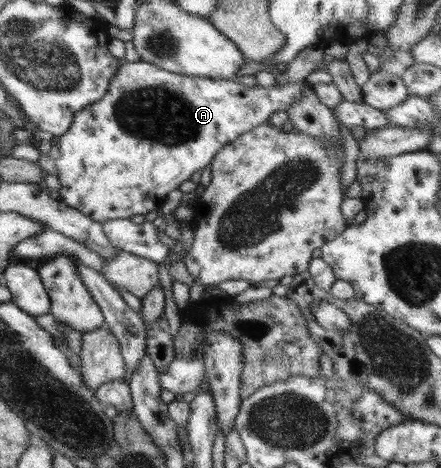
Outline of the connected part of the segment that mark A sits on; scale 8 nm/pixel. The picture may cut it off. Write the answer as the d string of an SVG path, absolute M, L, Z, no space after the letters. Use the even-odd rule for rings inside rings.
M147 61L126 62L119 66L102 99L78 112L67 133L51 140L50 156L55 163L54 174L60 180L60 201L100 224L110 219L145 216L154 208L159 209L170 191L209 165L222 146L268 122L275 111L287 111L306 88L313 88L307 80L282 87L246 88L236 77L210 79L172 73Z

